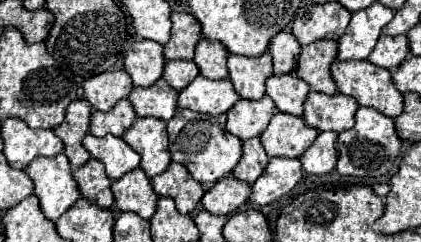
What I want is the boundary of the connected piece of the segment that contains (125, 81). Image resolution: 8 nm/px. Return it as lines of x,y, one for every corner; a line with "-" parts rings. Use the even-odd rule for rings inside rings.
109,71
97,77
91,77
83,83
85,99
99,111
111,111
117,101
129,97
133,81
127,71

